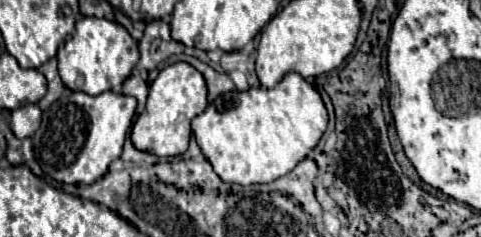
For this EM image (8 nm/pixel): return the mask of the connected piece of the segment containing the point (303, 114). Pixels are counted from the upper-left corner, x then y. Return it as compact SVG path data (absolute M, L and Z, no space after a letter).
M287 74L273 90L227 92L193 120L193 134L215 174L241 186L267 184L301 162L327 130L327 110L319 92L299 74Z

